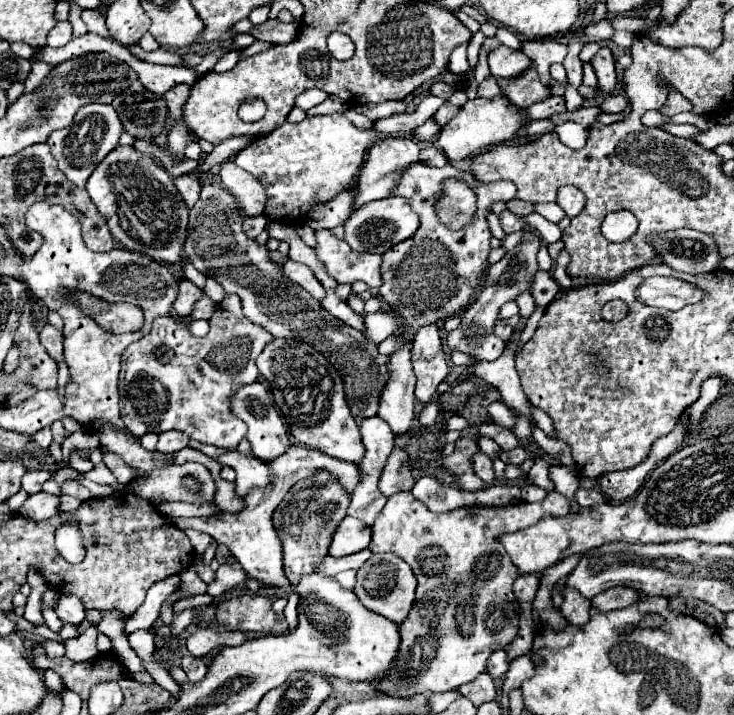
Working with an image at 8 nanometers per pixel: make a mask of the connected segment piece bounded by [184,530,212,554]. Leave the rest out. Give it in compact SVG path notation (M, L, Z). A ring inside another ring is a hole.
M184 530L184 534L190 538L190 542L192 542L192 546L194 546L194 550L198 552L198 554L204 554L204 550L210 546L210 542L212 542L212 538L208 536L208 534L202 534L202 532L198 532L198 530Z

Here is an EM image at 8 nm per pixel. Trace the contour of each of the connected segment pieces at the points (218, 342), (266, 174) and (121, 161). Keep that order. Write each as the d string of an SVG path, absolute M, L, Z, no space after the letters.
M230 294L226 296L212 320L210 320L210 334L206 338L196 338L190 334L188 328L178 324L174 318L164 316L154 322L154 328L148 336L134 342L126 348L122 354L122 372L120 372L120 414L124 420L124 426L134 436L144 436L146 432L162 434L166 430L180 430L188 434L192 440L212 444L226 450L236 450L240 440L246 436L246 424L236 418L230 410L230 398L232 394L246 386L254 384L258 380L258 368L256 358L264 350L268 342L272 342L272 334L268 334L264 328L254 326L244 314L240 306L240 298Z
M344 114L308 116L298 124L286 122L264 138L254 138L232 162L262 182L268 196L264 214L270 220L298 226L316 204L328 202L338 192L356 184L364 152L376 136L378 132L374 128L358 130Z
M118 146L92 172L92 176L86 182L86 190L90 194L90 200L98 208L98 212L106 218L112 236L126 250L142 252L158 262L168 262L168 264L176 264L184 258L188 206L182 202L182 196L178 200L178 190L174 186L174 180L160 162L152 160L148 154L140 154L134 146Z

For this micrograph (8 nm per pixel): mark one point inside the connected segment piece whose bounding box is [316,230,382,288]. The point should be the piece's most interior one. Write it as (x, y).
(345, 265)

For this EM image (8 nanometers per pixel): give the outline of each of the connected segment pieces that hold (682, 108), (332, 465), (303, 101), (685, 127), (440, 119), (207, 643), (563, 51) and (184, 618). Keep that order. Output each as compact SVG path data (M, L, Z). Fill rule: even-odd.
M672 90L672 92L668 94L666 104L660 108L660 114L664 114L664 116L676 116L676 114L688 112L688 110L692 110L690 102L688 102L682 94L678 94L678 92Z
M320 454L320 458L318 458L318 470L320 468L326 468L326 470L330 470L330 472L334 472L338 478L342 478L340 482L352 492L354 490L354 486L358 484L358 480L360 480L360 472L358 472L358 468L354 466L354 464L350 464L350 462L342 462L342 460L334 460L334 458L330 458L330 456L324 456L324 454Z
M306 90L296 98L296 106L302 108L302 110L310 110L312 106L324 102L326 98L328 98L328 94L322 92L322 90Z
M666 124L662 126L664 130L668 130L674 136L683 137L683 138L690 138L692 134L698 134L700 130L696 130L693 125L690 124Z
M448 102L448 104L444 104L444 106L436 112L434 118L436 118L436 122L438 122L440 126L444 126L444 124L446 124L452 116L456 116L456 114L458 114L458 106L452 106L452 104Z
M200 628L188 638L186 648L190 654L202 658L222 646L240 646L242 642L246 642L246 636L242 632L232 632L232 630L222 630L222 628L220 630Z
M538 40L538 42L524 42L522 52L532 60L534 68L538 70L538 78L542 84L550 84L550 64L562 62L568 54L568 46L558 44L556 40Z
M184 610L184 612L180 612L180 614L176 614L174 616L174 620L172 620L172 638L174 636L178 636L178 634L182 634L192 622L194 622L194 618L196 618L196 610Z

